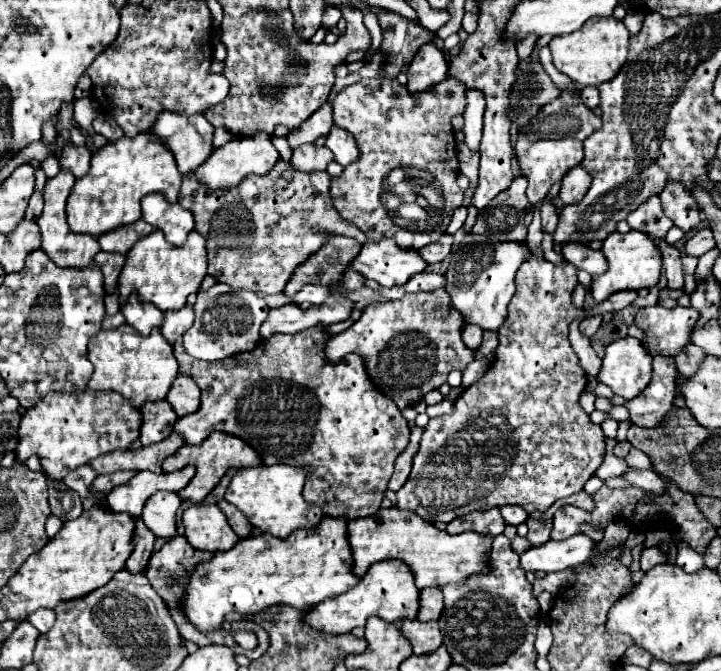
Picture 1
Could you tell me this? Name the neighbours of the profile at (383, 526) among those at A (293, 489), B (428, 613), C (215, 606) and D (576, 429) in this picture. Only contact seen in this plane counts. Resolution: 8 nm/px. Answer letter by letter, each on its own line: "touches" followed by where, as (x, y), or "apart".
A: apart
B: touches (429, 586)
C: touches (351, 551)
D: touches (415, 513)

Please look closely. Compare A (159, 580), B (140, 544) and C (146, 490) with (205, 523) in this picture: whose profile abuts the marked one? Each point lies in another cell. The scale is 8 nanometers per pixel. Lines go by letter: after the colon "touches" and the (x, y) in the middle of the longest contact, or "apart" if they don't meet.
A: touches (195, 547)
B: apart
C: apart

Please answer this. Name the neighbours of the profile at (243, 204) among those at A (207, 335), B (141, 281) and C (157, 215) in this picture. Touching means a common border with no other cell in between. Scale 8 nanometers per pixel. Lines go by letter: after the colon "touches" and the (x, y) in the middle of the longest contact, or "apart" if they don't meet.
A: touches (240, 289)
B: touches (205, 247)
C: touches (189, 211)

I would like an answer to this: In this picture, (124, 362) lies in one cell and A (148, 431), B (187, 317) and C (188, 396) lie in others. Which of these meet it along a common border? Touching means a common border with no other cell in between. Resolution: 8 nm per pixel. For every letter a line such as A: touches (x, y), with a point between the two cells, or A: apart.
A: touches (151, 400)
B: touches (164, 337)
C: touches (171, 385)

